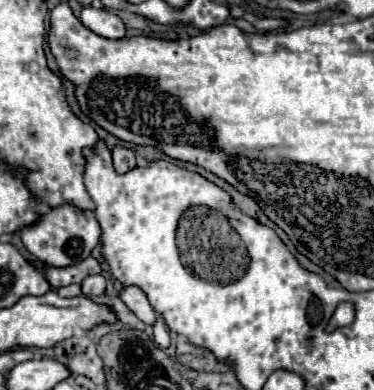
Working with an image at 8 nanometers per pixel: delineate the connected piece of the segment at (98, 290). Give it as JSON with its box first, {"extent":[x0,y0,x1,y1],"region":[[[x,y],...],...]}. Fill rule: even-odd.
{"extent":[82,274,106,296],"region":[[[96,274],[96,276],[88,276],[84,282],[82,282],[82,292],[86,296],[102,296],[106,290],[106,278]]]}

